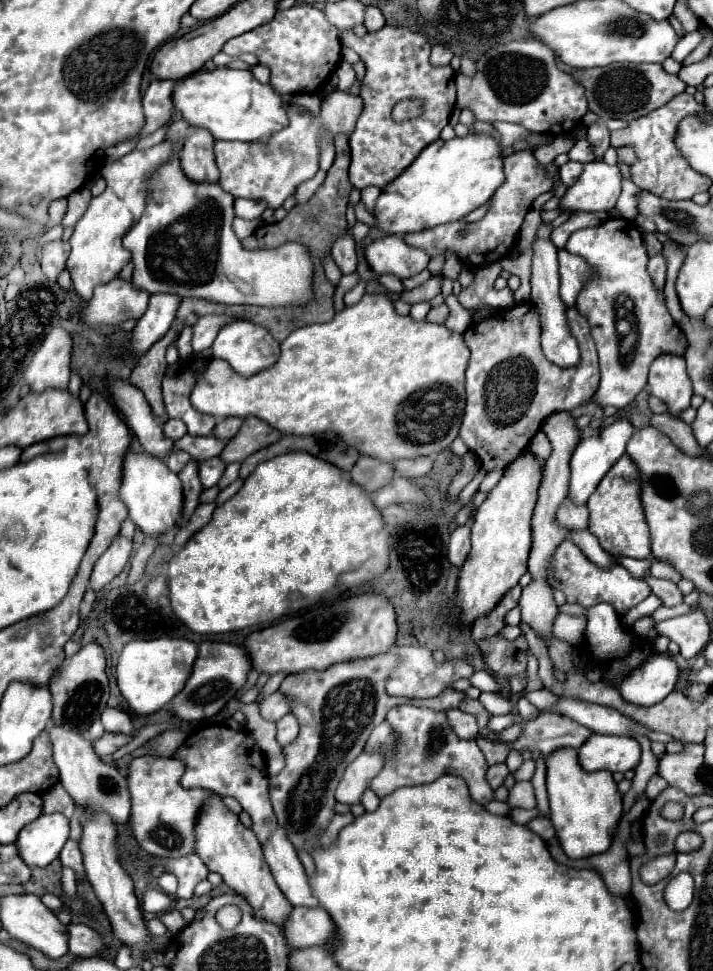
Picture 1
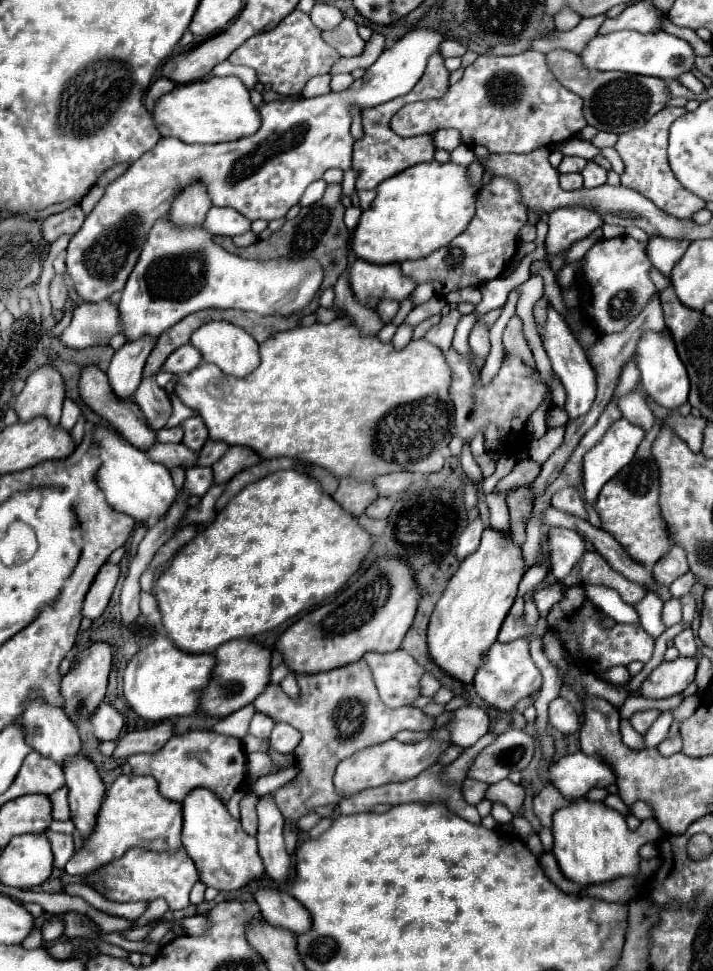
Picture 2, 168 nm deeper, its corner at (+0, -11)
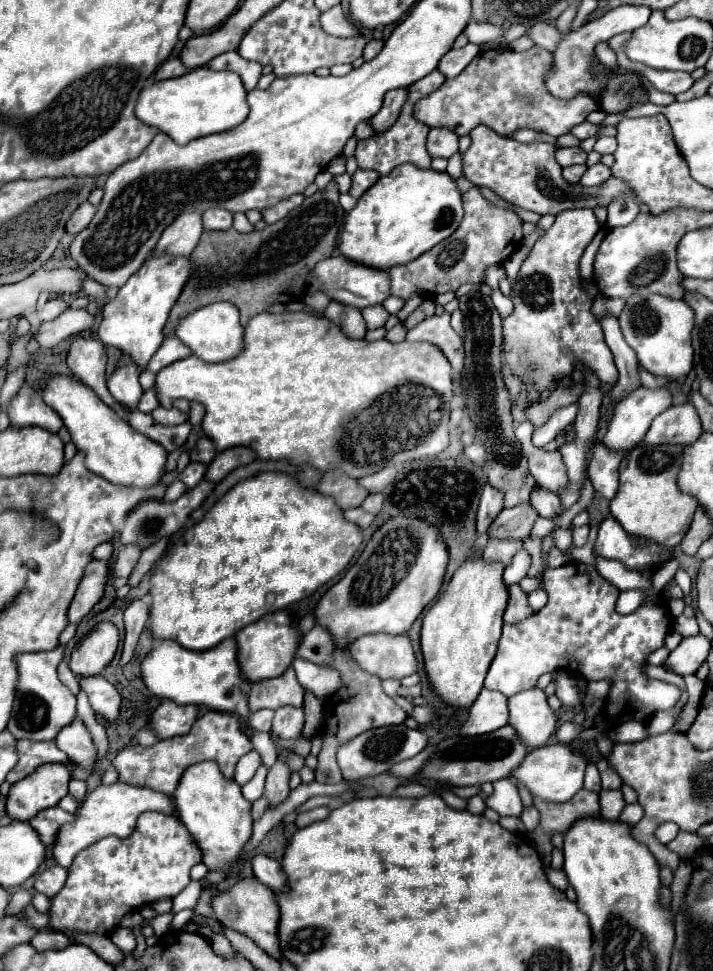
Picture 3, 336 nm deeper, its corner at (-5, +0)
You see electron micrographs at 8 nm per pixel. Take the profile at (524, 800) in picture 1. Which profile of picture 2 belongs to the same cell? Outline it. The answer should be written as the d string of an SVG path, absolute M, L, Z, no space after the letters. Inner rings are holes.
M545 785L535 797L533 797L533 813L537 815L537 819L541 821L541 825L551 827L551 815L565 807L567 799L563 799L563 795L553 787L553 785Z

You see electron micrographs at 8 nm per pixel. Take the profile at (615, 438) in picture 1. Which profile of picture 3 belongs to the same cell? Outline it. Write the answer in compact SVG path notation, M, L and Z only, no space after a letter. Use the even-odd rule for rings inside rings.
M640 386L640 390L630 392L624 400L618 402L602 442L610 450L630 450L638 446L656 414L664 412L670 406L672 394L668 388L662 386L650 390L646 386Z

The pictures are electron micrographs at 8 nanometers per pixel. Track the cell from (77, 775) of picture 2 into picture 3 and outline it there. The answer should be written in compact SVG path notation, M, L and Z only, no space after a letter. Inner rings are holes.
M76 716L74 722L70 722L68 726L64 726L58 736L56 736L56 746L68 754L68 758L82 766L82 768L90 768L94 770L96 766L96 748L92 742L92 736L88 732L88 728L82 724L82 720Z

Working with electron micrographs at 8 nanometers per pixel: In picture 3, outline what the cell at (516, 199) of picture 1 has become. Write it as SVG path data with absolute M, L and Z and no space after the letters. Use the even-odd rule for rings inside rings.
M474 186L466 194L462 194L464 202L464 218L458 230L442 240L436 248L424 252L420 258L394 266L388 270L390 274L390 294L402 300L408 300L414 294L442 294L442 292L456 292L462 284L484 284L486 270L494 264L502 264L512 250L516 250L524 238L522 234L522 220L510 212L492 206L480 190Z

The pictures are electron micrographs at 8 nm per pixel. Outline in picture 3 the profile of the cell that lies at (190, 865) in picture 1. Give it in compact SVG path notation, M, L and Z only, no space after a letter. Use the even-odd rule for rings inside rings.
M144 812L136 830L120 840L108 836L76 854L68 868L64 888L50 898L50 928L74 942L76 934L104 934L118 928L126 914L150 906L160 898L174 898L190 882L190 868L202 860L202 852L188 842L188 830L176 818L162 812Z

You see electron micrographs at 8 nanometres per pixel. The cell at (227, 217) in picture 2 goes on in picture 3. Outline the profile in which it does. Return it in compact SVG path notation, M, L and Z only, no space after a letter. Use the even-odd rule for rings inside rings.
M206 210L202 214L204 230L228 230L232 228L232 214L228 210Z

